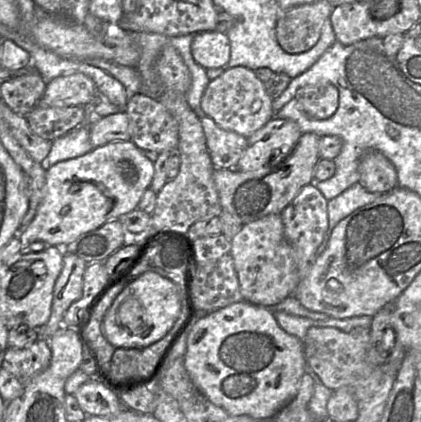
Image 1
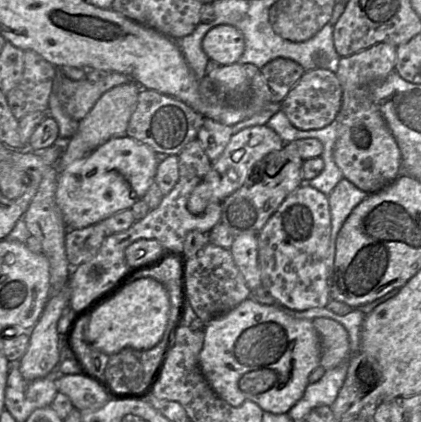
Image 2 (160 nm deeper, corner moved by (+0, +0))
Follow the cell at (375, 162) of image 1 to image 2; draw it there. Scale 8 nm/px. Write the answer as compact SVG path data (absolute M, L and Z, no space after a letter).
M379 43L350 56L341 57L336 75L343 96L342 106L335 118L338 138L334 146L334 160L345 179L368 194L374 194L393 183L403 171L402 155L384 117L373 101L373 90L395 71L397 47Z

